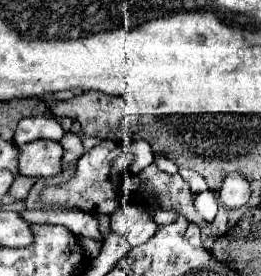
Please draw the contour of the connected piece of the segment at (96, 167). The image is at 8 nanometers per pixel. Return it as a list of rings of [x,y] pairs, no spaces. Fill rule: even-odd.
[[[102,141],[96,147],[92,147],[88,153],[84,153],[84,157],[78,161],[78,171],[76,177],[70,179],[68,183],[60,185],[60,187],[52,187],[48,185],[42,191],[42,199],[46,205],[68,205],[68,207],[82,207],[84,211],[100,211],[104,215],[112,215],[118,207],[118,193],[114,189],[114,185],[108,181],[112,163],[118,155],[122,153],[120,145],[116,141]]]

